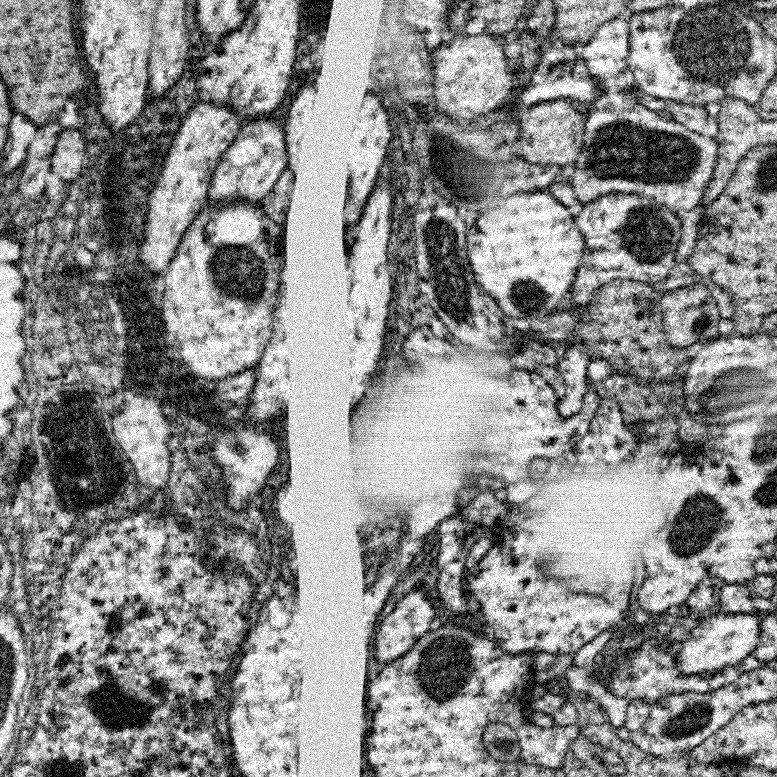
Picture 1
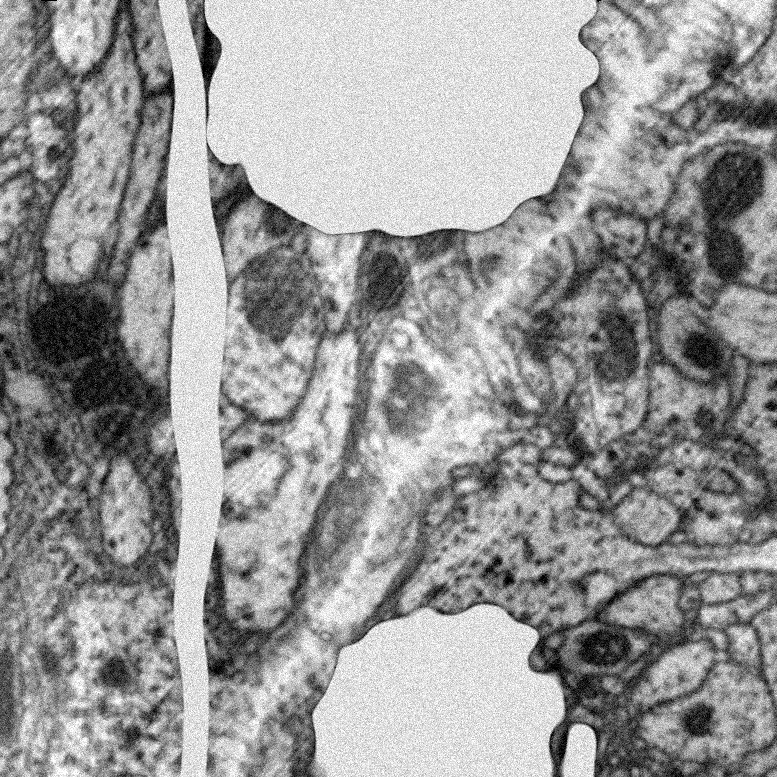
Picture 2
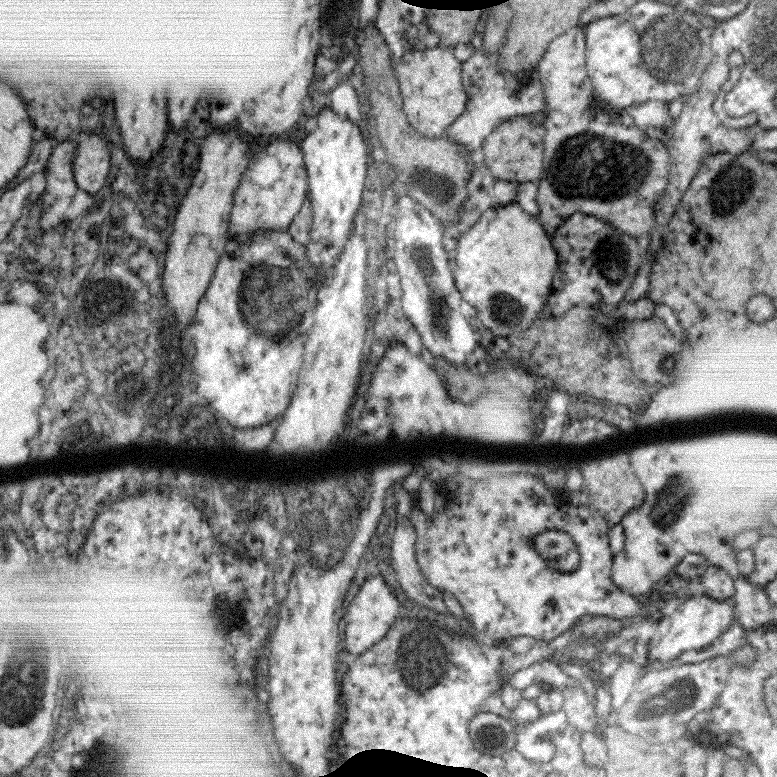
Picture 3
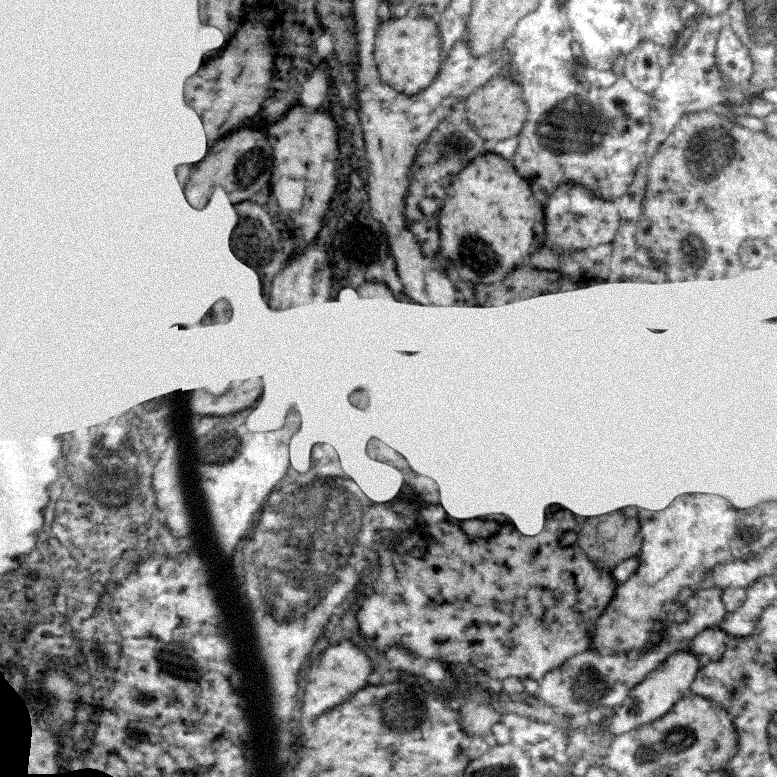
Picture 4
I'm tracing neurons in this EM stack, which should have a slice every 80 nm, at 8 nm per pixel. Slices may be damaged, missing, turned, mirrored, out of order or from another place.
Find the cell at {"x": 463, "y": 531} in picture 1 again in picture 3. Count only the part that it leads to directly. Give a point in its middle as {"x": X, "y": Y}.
{"x": 403, "y": 555}

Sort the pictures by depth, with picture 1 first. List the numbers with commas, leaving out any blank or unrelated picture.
1, 3, 4, 2

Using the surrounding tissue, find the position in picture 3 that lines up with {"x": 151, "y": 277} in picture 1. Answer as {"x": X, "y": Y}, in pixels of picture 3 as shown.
{"x": 183, "y": 300}

